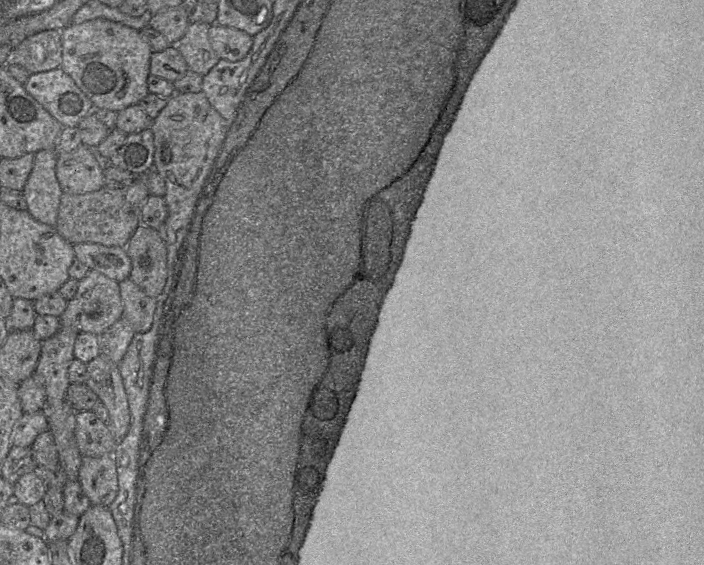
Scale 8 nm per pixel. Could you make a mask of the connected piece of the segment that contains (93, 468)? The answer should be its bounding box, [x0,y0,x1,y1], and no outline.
[78,454,118,507]

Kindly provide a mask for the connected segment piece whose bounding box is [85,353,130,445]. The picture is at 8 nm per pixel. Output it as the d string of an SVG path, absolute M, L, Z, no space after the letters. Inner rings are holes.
M100 353L87 363L85 384L107 408L108 428L116 445L121 444L130 428L130 411L119 366Z

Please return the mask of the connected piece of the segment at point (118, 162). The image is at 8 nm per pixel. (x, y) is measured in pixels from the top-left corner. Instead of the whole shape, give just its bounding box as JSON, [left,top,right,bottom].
[108,127,154,176]

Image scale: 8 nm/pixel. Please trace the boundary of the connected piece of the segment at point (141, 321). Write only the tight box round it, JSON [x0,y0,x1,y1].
[119,278,157,333]

